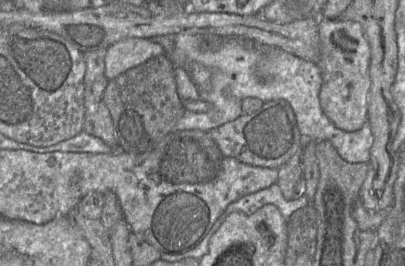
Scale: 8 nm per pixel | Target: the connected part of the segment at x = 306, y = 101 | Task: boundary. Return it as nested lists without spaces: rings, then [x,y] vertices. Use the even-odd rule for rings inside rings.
[[[179,33],[174,36],[175,48],[170,54],[170,60],[174,65],[184,67],[199,63],[209,69],[211,75],[209,80],[198,89],[201,100],[208,102],[211,108],[207,112],[197,113],[184,109],[180,119],[173,128],[173,132],[181,130],[201,130],[209,132],[227,122],[237,119],[243,114],[242,101],[253,97],[264,103],[271,100],[286,100],[292,107],[297,126],[305,140],[316,142],[330,141],[338,154],[349,163],[370,162],[370,151],[374,142],[374,136],[367,121],[359,130],[346,132],[337,128],[324,114],[319,100],[319,92],[322,85],[321,70],[316,63],[306,61],[290,54],[280,48],[257,43],[252,40],[238,39],[232,37],[220,37],[215,34]]]

